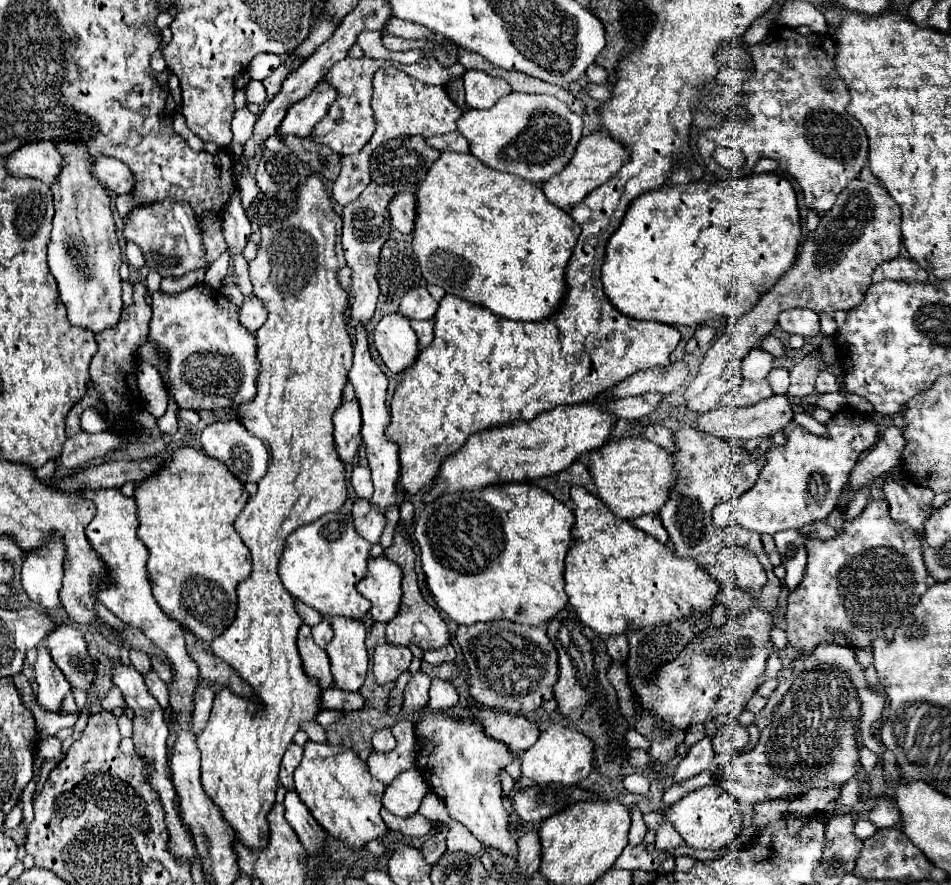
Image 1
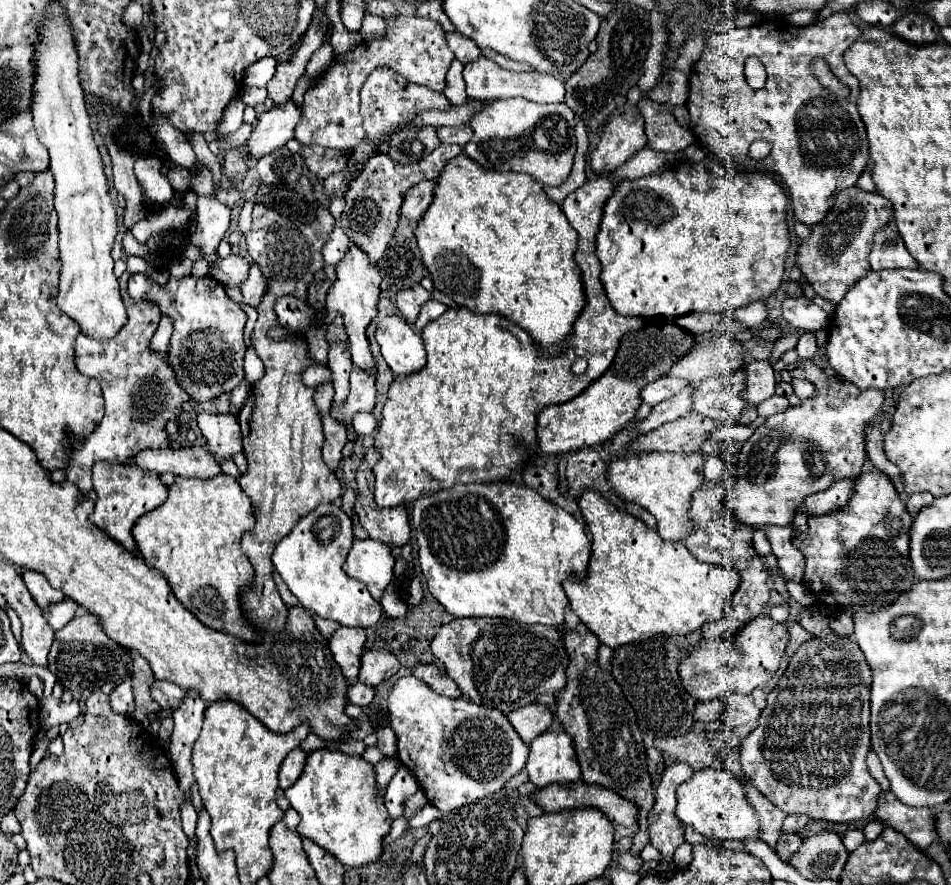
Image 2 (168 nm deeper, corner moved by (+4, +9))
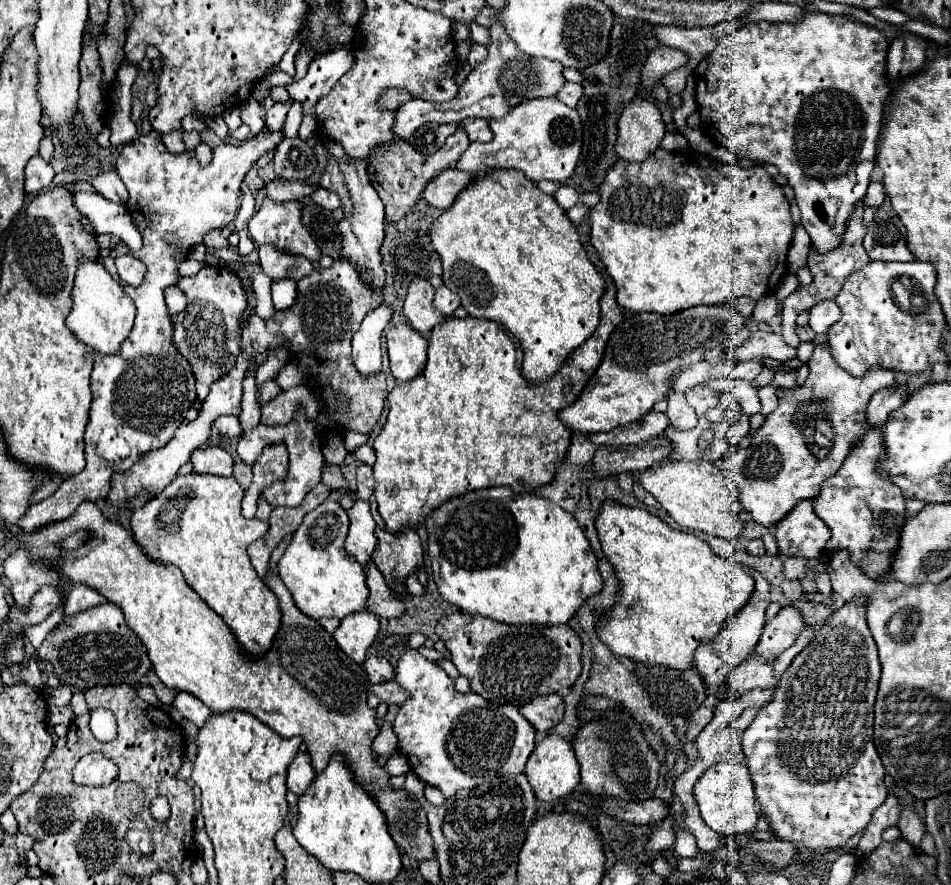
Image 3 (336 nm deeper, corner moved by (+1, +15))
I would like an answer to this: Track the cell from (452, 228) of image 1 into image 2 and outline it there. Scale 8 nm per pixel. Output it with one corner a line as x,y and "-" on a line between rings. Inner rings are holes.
464,153
452,157
436,179
434,199
414,235
422,263
436,289
474,313
498,313
512,319
522,329
530,331
536,343
544,349
544,355
562,351
564,337
572,331
572,325
584,307
580,269
574,261
574,251
578,247
576,231
568,223
560,205
550,201
542,185
530,175
490,171
476,165
474,159
468,159

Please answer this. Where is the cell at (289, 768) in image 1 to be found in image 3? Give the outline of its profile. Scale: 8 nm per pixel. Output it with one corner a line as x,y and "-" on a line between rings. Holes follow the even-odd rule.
307,753
297,755
293,759
293,763
289,765
289,771
287,771
287,787
289,787
289,791
293,791
295,795
303,795
313,779
315,779
315,771
311,767
309,755

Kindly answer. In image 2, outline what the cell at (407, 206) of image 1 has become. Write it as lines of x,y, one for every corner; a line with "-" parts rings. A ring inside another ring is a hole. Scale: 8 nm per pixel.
420,181
404,197
404,203
400,207
400,215
410,221
418,221
432,201
432,193
434,193
434,181

